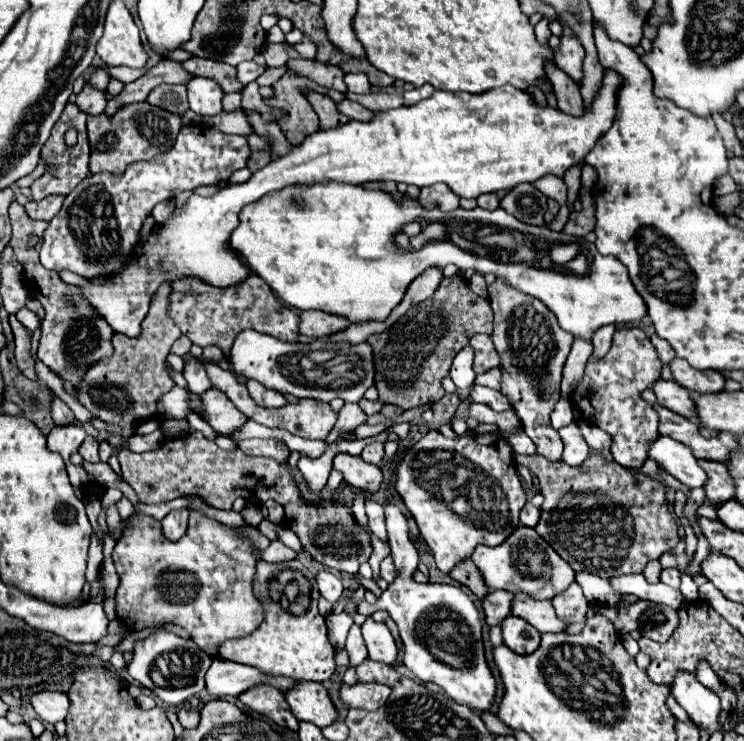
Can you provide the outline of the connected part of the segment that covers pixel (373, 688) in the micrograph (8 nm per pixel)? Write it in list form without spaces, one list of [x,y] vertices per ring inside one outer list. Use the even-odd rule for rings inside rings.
[[[354,684],[342,686],[340,696],[350,708],[364,708],[364,710],[378,710],[390,696],[390,688],[386,684]]]

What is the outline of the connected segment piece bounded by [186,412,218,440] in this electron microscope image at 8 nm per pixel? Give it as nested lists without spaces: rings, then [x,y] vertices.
[[[188,412],[188,414],[186,414],[186,420],[188,420],[188,424],[190,424],[194,430],[200,430],[208,440],[214,440],[214,438],[218,436],[216,430],[212,430],[210,424],[206,424],[206,420],[202,420],[196,412]]]

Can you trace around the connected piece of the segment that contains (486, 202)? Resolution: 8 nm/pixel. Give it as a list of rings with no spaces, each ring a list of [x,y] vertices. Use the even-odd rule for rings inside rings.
[[[482,194],[480,198],[476,198],[478,206],[484,210],[496,210],[500,206],[500,198],[498,194]]]

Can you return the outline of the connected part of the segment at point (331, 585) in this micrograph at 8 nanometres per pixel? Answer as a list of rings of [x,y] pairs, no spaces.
[[[320,572],[318,578],[316,578],[316,582],[318,582],[318,588],[320,588],[320,594],[328,602],[334,604],[334,602],[340,600],[340,596],[344,592],[344,586],[342,586],[342,580],[338,576],[334,576],[330,572]]]

